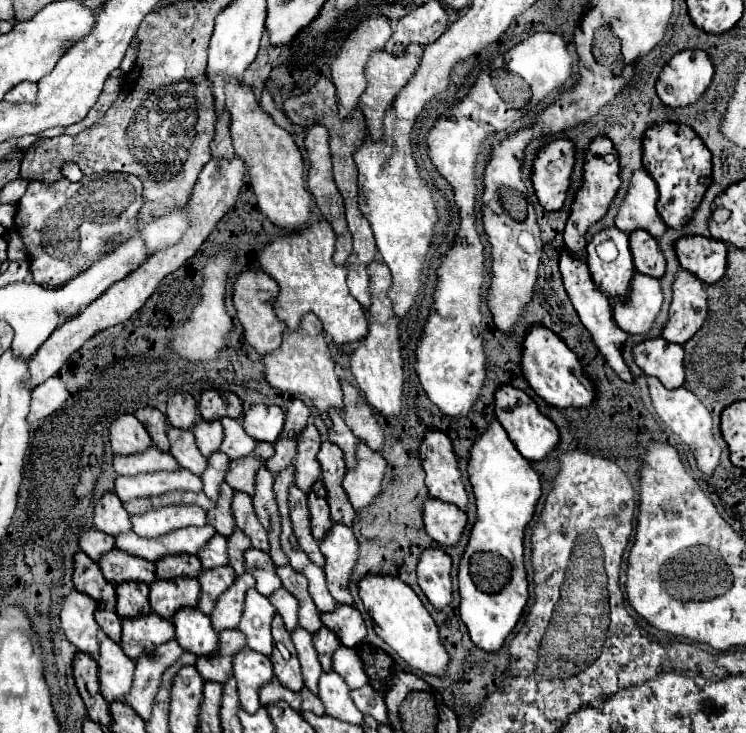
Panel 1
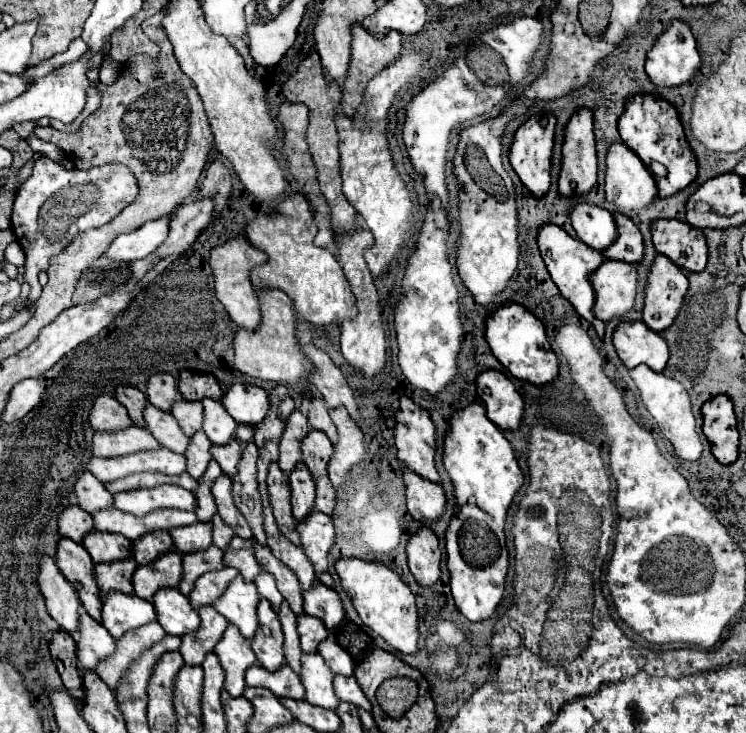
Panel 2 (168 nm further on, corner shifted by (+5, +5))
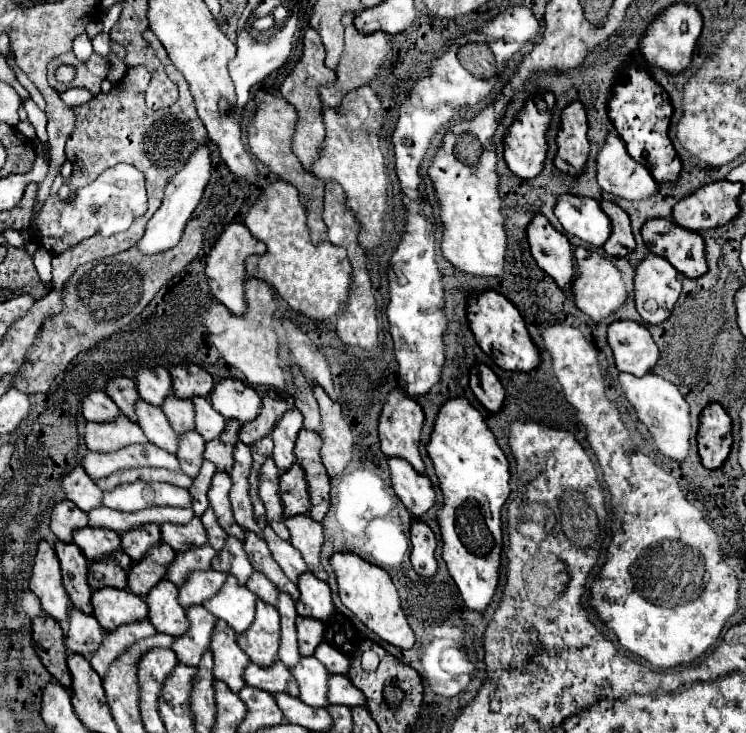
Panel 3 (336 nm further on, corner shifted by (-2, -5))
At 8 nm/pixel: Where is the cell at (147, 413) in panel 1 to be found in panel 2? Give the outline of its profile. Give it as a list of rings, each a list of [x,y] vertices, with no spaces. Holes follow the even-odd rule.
[[[119,385],[115,391],[115,397],[119,403],[125,405],[131,421],[137,427],[145,427],[143,421],[143,407],[147,405],[147,397],[137,389],[137,387],[127,387],[127,385]]]

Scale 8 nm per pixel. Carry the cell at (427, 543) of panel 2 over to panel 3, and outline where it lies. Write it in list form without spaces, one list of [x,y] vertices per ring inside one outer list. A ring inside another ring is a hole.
[[[414,521],[412,523],[412,567],[420,577],[434,577],[438,571],[438,561],[436,561],[436,537],[432,529],[422,523]]]

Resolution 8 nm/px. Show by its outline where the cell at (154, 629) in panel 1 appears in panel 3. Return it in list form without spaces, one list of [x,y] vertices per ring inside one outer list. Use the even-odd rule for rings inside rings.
[[[96,591],[94,617],[106,631],[114,631],[120,625],[148,621],[148,605],[130,591]]]

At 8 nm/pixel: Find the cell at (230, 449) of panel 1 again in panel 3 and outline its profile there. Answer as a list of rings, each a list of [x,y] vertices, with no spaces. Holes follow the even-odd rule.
[[[192,399],[196,409],[196,431],[206,439],[214,441],[220,439],[220,435],[226,429],[226,419],[212,409],[208,399]]]

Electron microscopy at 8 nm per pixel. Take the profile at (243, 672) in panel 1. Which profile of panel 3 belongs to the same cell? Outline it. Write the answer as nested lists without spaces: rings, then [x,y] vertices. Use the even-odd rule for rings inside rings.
[[[218,621],[212,635],[212,653],[214,653],[214,677],[224,681],[234,693],[238,693],[244,683],[244,669],[250,665],[248,655],[240,649],[234,629],[226,621]]]

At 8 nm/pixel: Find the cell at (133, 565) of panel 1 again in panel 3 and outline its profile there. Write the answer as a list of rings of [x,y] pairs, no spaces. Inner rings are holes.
[[[84,527],[84,531],[76,531],[74,543],[82,549],[82,553],[90,563],[106,559],[122,549],[118,533],[106,529],[92,529],[92,527]]]

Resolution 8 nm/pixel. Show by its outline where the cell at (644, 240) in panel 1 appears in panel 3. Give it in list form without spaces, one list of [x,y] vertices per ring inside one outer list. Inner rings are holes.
[[[602,201],[600,205],[602,205],[604,213],[610,217],[610,223],[612,223],[612,235],[606,241],[604,251],[612,257],[630,255],[636,249],[636,241],[634,241],[634,235],[632,235],[632,229],[630,229],[628,215],[618,205],[614,205],[610,201]]]

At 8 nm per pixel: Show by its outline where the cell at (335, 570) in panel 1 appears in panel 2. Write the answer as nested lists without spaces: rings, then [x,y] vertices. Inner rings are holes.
[[[313,511],[303,521],[297,521],[297,531],[301,535],[301,547],[315,567],[317,579],[333,587],[333,579],[327,571],[327,553],[335,541],[335,529],[331,517]]]

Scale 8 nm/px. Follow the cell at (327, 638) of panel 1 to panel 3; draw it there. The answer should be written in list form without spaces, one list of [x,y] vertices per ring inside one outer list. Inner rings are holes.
[[[298,617],[296,619],[296,629],[298,629],[298,645],[300,645],[300,655],[310,657],[314,655],[316,647],[324,639],[324,623],[316,619],[306,619]]]

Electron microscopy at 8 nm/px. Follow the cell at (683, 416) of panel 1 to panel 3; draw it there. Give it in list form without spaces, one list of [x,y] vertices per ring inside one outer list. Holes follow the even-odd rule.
[[[620,373],[620,383],[624,387],[628,401],[636,407],[638,419],[652,433],[658,449],[674,461],[684,461],[688,457],[688,449],[690,449],[692,425],[690,425],[690,407],[688,407],[686,399],[682,397],[682,393],[678,391],[678,387],[672,385],[670,381],[662,379],[656,373],[650,373],[650,375],[644,375],[644,377]]]

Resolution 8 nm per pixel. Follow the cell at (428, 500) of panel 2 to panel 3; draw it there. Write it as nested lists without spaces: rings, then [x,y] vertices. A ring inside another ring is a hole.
[[[388,459],[388,465],[394,493],[406,505],[410,515],[420,519],[436,503],[436,493],[432,489],[430,479],[418,475],[414,467],[410,467],[410,463],[406,463],[404,459]]]

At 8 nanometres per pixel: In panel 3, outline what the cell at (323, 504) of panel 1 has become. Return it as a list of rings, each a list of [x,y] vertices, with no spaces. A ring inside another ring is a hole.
[[[298,463],[290,471],[280,475],[280,495],[284,501],[284,517],[306,515],[310,511],[310,493],[304,479],[304,471]]]

